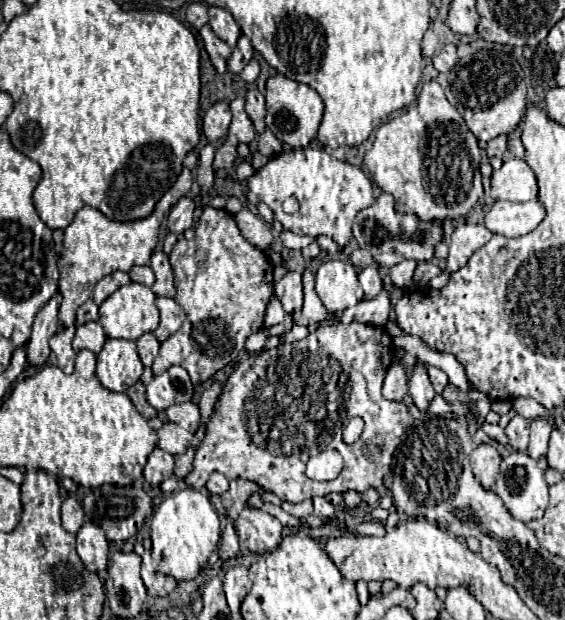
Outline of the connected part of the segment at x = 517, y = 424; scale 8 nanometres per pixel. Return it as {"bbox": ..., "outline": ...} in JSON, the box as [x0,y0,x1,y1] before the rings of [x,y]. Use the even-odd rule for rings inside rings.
{"bbox":[506,416,530,451],"outline":[[[514,416],[508,426],[506,426],[506,436],[508,436],[509,445],[519,451],[526,451],[529,444],[530,423],[522,416]]]}

